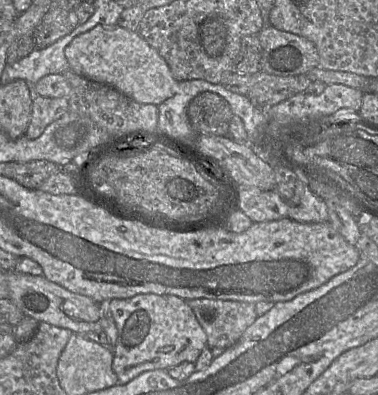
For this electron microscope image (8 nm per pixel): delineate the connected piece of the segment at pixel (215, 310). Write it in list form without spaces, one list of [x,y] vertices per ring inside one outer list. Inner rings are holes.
[[[208,298],[186,302],[205,331],[210,349],[232,347],[258,317],[255,303]]]

